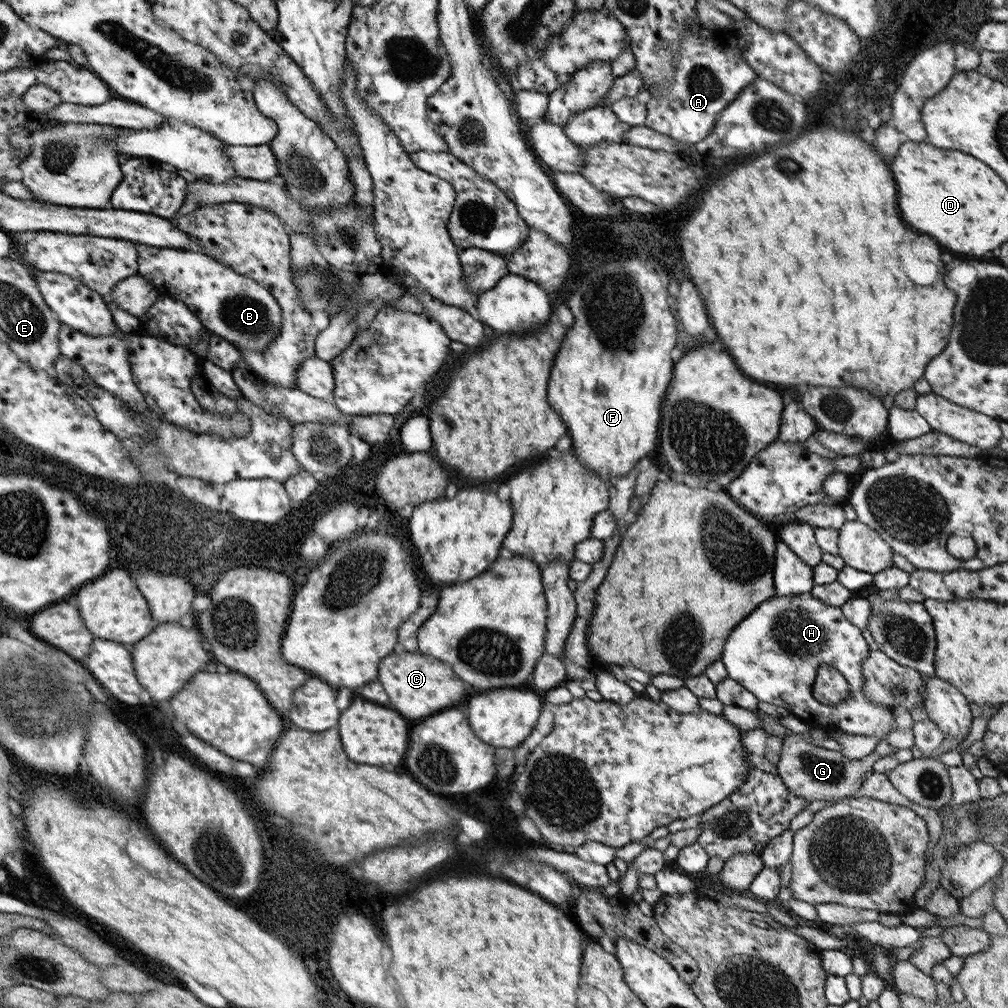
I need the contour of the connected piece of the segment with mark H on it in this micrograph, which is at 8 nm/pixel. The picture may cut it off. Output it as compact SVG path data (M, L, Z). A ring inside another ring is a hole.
M797 594L789 598L774 596L761 602L751 614L747 614L724 642L720 662L724 665L727 677L732 678L745 690L748 690L757 700L785 707L789 714L799 718L803 724L811 729L824 729L862 735L875 739L884 739L893 729L892 712L883 705L871 702L862 693L863 678L861 664L869 654L869 644L865 642L861 631L853 624L849 624L843 617L841 610L835 606L827 606L809 594ZM826 665L839 671L848 682L850 696L838 707L831 707L817 702L812 695L813 684L817 668Z

